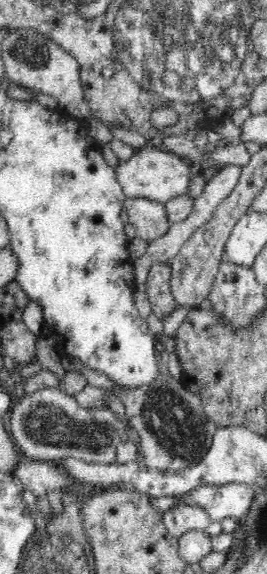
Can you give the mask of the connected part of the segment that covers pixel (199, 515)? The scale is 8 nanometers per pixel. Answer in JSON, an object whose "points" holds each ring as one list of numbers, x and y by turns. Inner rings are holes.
{"points":[[178,506,164,512,162,520,166,528,179,539,183,532,190,529,200,529,210,536,230,534,240,526,240,519,228,518,214,521,209,518,208,512,200,506]]}

